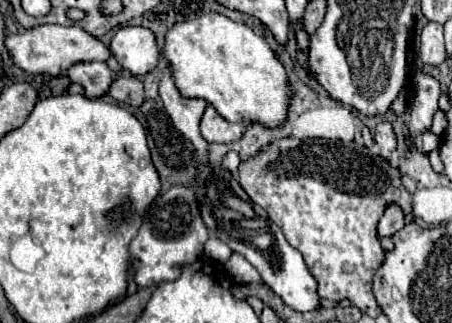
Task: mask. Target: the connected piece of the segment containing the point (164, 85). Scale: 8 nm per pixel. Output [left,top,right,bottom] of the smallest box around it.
[159,69,207,155]

